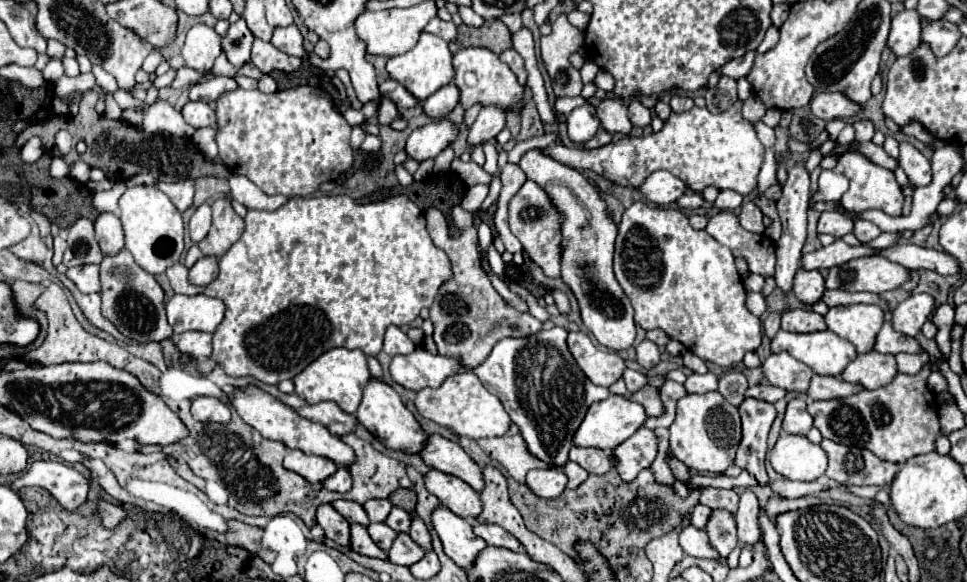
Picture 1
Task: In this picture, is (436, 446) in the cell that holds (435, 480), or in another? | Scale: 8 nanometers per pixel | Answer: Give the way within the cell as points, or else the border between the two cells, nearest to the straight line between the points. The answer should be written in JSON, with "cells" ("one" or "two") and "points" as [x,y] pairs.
{"cells":"two","points":[[431,469],[457,476],[460,480],[467,482],[476,492],[480,493]]}

